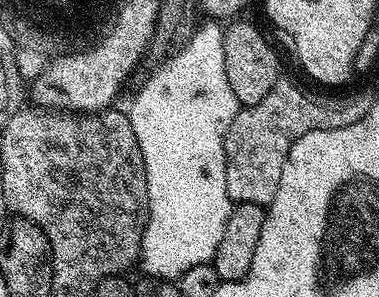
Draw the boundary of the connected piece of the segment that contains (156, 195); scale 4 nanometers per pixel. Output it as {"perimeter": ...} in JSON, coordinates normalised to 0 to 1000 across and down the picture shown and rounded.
{"perimeter":[[[578,77],[546,81],[557,84],[536,84],[528,98],[509,101],[504,128],[493,141],[485,135],[422,215],[433,219],[369,293],[367,316],[356,327],[356,343],[348,347],[346,367],[340,364],[351,455],[361,455],[361,481],[372,495],[372,522],[383,535],[383,589],[388,593],[388,640],[393,643],[393,737],[367,822],[364,889],[369,896],[377,892],[380,912],[388,916],[385,929],[398,939],[467,939],[478,926],[488,926],[488,912],[499,912],[499,899],[559,889],[573,845],[573,818],[583,818],[583,791],[594,778],[594,751],[604,751],[604,724],[615,700],[609,660],[594,630],[594,481],[588,471],[599,451],[604,414],[615,414],[615,401],[631,384],[636,357],[625,320],[615,320],[615,293],[604,293],[604,266],[594,266],[591,88]]]}

